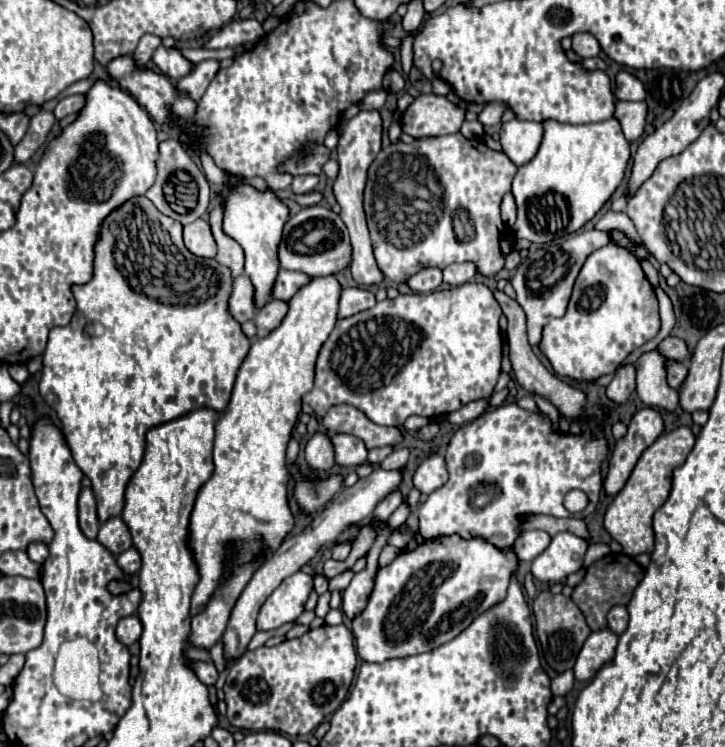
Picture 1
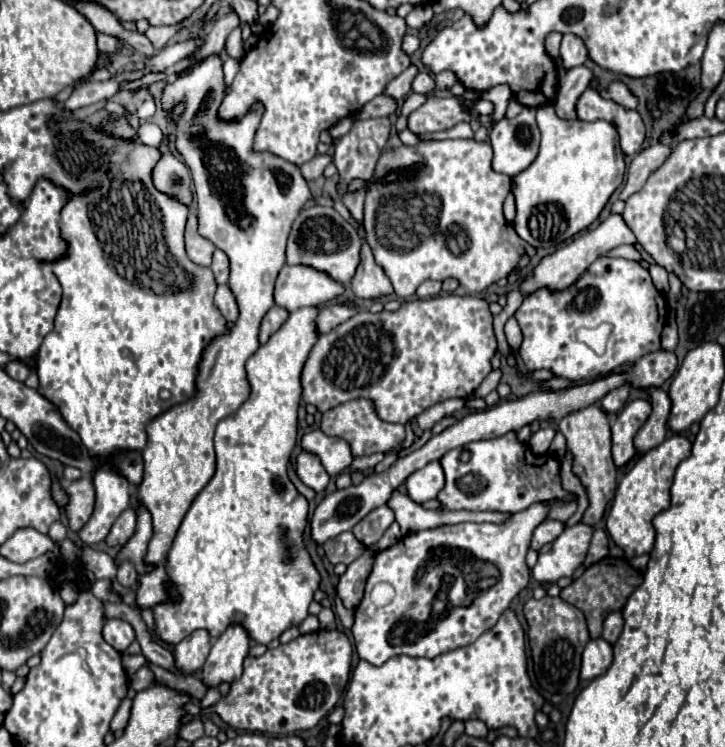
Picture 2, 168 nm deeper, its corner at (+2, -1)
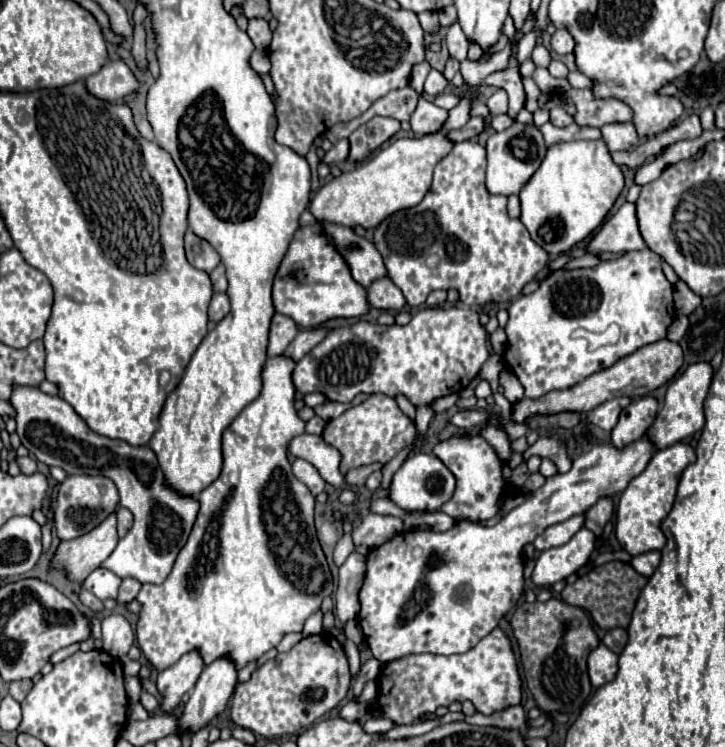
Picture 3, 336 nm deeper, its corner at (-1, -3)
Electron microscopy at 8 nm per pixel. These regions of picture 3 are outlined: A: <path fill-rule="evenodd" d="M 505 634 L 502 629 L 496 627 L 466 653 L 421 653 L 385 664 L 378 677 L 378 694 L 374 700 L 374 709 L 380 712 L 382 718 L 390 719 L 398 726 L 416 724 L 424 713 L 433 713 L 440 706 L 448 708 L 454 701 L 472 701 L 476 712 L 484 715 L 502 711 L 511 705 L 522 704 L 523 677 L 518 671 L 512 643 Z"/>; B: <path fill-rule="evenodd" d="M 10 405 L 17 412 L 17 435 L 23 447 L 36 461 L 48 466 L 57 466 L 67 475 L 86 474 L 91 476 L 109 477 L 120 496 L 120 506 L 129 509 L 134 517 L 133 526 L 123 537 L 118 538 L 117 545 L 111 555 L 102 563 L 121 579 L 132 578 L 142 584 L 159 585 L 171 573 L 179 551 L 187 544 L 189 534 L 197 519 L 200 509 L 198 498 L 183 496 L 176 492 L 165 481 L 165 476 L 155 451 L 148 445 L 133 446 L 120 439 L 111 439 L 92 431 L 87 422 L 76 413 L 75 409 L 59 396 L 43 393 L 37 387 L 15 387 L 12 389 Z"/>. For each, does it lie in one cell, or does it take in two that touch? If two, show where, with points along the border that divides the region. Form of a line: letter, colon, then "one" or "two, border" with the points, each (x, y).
A: one
B: one

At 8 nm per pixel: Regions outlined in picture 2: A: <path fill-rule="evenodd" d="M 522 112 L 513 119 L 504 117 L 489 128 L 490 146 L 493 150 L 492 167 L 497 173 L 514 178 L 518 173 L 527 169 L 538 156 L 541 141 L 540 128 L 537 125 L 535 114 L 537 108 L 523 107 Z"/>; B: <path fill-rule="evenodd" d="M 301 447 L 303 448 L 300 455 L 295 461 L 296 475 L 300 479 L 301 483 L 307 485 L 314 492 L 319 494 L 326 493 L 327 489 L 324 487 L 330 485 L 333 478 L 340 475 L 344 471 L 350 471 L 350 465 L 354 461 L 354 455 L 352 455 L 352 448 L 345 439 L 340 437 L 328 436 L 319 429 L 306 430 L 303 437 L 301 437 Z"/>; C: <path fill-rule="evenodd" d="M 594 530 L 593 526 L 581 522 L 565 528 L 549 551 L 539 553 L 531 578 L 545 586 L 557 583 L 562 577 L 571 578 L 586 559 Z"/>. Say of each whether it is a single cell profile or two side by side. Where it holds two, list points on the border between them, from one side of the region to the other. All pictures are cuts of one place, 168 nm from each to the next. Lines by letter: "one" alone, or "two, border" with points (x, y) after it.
A: one
B: two, border (303, 450), (311, 452), (320, 461), (323, 468), (333, 477)
C: one

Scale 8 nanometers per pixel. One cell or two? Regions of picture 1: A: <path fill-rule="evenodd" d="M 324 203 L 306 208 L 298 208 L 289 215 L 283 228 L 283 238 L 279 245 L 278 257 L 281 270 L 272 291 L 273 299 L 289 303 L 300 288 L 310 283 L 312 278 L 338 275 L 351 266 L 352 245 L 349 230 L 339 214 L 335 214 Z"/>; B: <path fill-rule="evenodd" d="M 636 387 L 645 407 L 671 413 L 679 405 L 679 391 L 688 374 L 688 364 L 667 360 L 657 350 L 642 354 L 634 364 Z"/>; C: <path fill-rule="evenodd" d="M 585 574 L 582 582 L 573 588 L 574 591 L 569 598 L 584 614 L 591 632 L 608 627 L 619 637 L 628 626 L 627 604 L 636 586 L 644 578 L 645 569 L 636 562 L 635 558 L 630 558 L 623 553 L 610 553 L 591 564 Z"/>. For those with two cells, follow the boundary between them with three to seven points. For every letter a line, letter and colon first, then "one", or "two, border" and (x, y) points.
A: two, border (281, 268), (303, 271), (311, 278)
B: two, border (667, 360), (664, 363), (666, 382), (678, 391)
C: two, border (626, 605), (614, 605), (607, 612), (607, 626)

